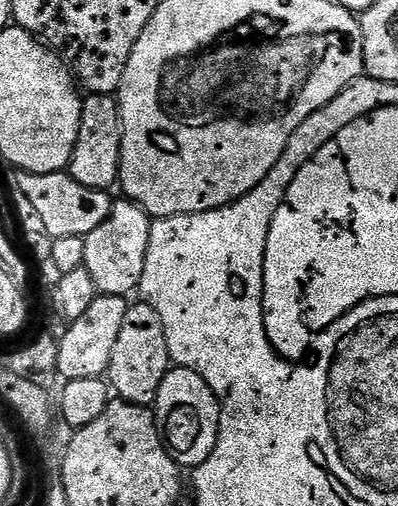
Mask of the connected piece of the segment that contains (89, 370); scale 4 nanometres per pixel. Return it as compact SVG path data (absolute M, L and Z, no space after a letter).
M100 295L91 303L91 308L87 310L80 319L68 322L65 334L60 334L57 346L59 347L59 367L57 368L58 378L65 381L75 379L95 379L104 378L109 372L111 363L111 350L115 347L119 339L119 330L123 328L123 318L126 317L130 302L124 297L102 297Z

